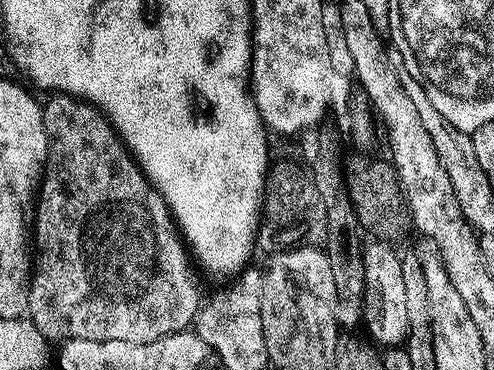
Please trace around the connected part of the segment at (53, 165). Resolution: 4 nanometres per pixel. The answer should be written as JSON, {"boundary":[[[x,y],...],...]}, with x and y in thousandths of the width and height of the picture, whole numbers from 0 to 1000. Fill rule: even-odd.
{"boundary":[[[128,251],[107,254],[99,268],[105,270],[97,281],[91,276],[85,289],[89,346],[97,362],[97,432],[89,441],[89,470],[79,486],[77,535],[69,551],[69,741],[57,778],[55,859],[65,865],[65,876],[97,922],[164,916],[194,924],[251,922],[261,924],[263,932],[296,932],[338,905],[383,892],[395,876],[397,851],[407,835],[409,797],[405,808],[405,776],[397,768],[387,727],[381,724],[385,678],[368,643],[366,616],[350,584],[348,562],[342,559],[322,508],[291,473],[291,459],[273,419],[202,289],[156,268],[152,257]]]}

